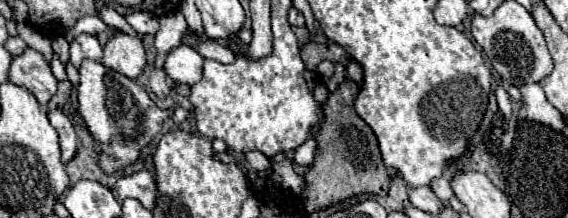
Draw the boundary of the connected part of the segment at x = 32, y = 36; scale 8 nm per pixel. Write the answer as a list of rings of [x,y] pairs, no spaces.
[[[17,24],[17,32],[19,36],[25,40],[25,44],[29,48],[35,48],[37,52],[41,52],[49,62],[51,62],[51,56],[53,56],[53,48],[51,48],[51,38],[43,32],[39,32],[37,28],[33,28],[31,24]]]

